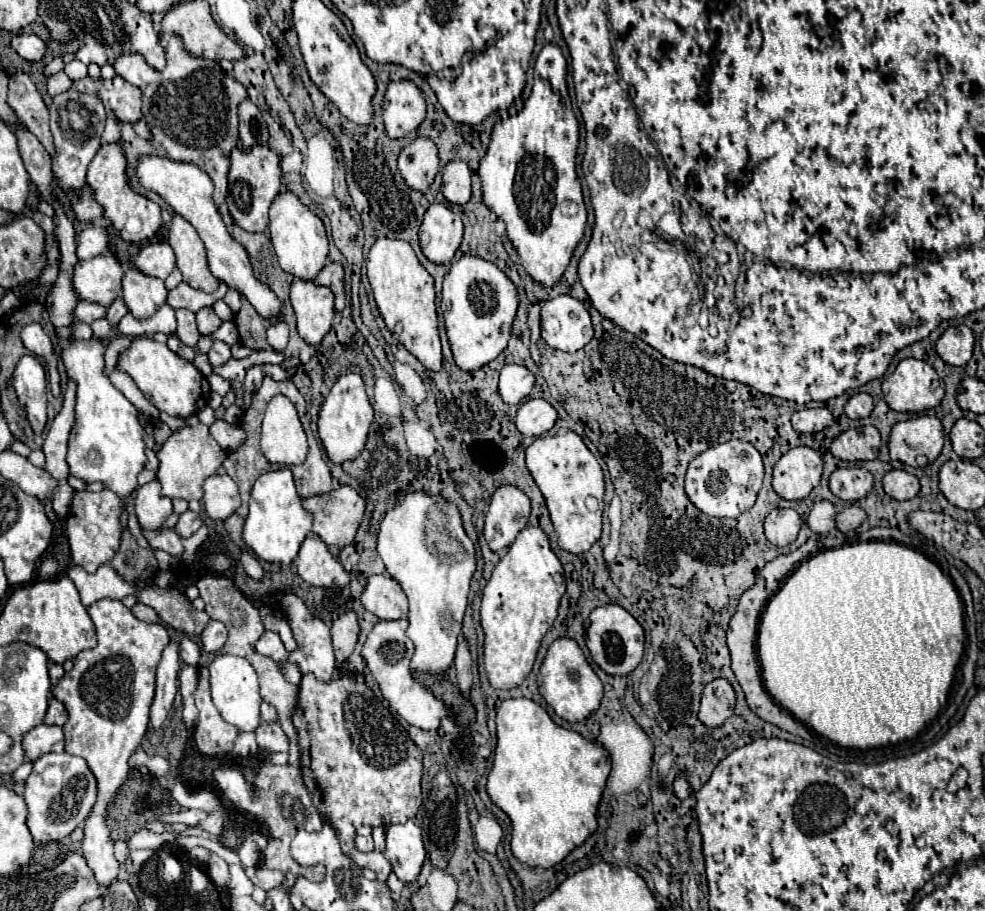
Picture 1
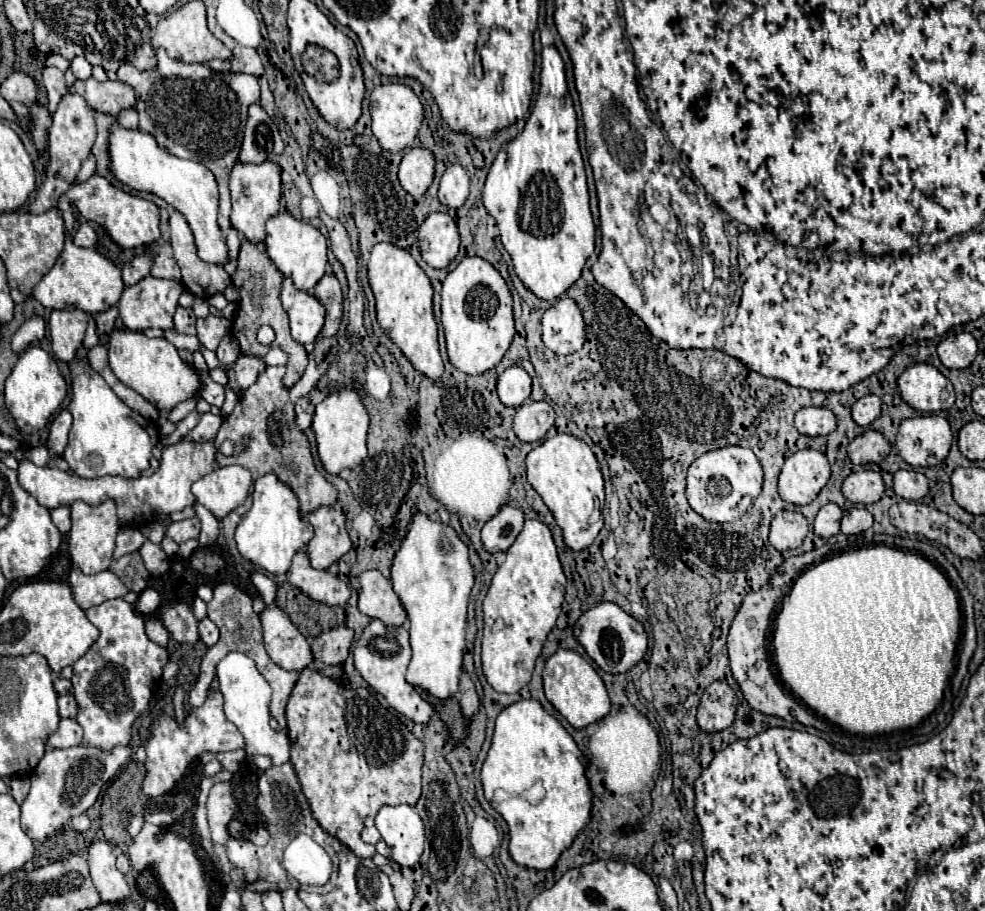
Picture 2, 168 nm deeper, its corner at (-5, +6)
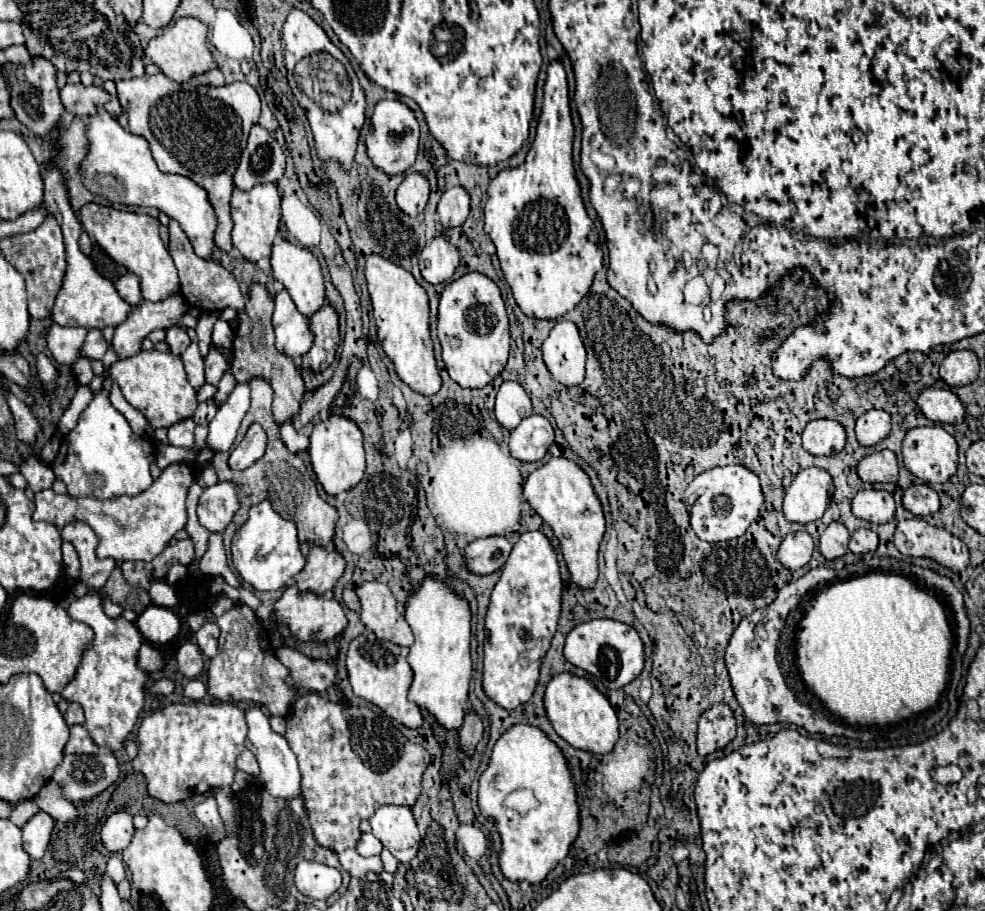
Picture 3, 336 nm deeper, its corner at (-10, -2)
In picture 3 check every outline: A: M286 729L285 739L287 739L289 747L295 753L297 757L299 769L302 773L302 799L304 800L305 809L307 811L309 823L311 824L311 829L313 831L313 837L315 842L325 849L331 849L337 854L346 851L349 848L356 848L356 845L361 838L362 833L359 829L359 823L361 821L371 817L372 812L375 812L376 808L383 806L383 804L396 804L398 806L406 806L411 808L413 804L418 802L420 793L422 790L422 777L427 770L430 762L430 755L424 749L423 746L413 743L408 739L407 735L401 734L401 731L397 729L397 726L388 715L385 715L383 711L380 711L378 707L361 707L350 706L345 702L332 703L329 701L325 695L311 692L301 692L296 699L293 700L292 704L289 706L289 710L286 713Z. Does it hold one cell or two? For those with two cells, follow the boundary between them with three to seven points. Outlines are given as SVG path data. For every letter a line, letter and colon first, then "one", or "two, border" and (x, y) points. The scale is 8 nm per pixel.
A: one

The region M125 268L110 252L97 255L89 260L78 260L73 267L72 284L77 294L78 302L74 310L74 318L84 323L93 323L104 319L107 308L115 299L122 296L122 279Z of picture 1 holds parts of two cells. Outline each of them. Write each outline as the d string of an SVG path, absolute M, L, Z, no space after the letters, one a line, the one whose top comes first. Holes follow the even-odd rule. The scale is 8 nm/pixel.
M110 252L89 260L78 260L72 274L73 290L78 300L109 307L122 296L124 270Z
M78 300L74 310L74 318L84 323L93 323L98 319L104 319L107 308L97 303L89 303L87 301Z

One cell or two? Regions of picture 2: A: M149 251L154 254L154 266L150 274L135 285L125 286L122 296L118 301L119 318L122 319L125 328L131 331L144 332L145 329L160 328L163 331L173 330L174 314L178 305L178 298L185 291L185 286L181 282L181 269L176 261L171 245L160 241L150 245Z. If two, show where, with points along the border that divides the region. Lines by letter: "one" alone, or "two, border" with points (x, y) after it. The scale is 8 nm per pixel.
A: two, border (151, 274), (166, 278), (180, 282)

